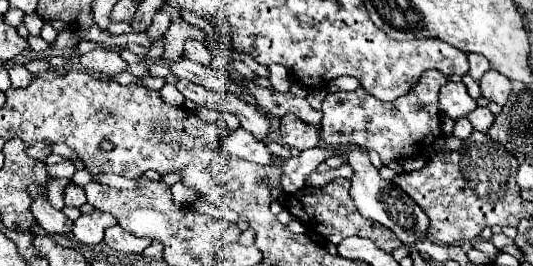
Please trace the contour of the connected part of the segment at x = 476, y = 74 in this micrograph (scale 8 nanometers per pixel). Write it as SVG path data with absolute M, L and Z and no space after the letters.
M467 53L467 59L469 59L469 65L471 65L471 67L469 67L469 75L471 75L473 79L481 79L481 75L491 69L491 65L487 63L487 59L485 59L483 55Z

